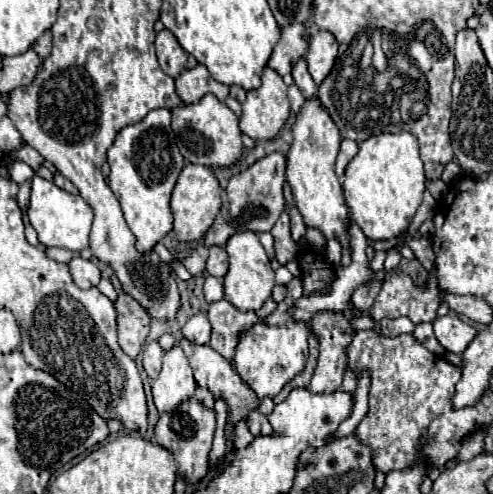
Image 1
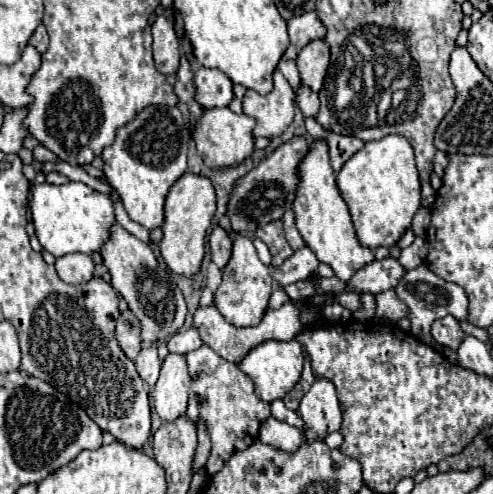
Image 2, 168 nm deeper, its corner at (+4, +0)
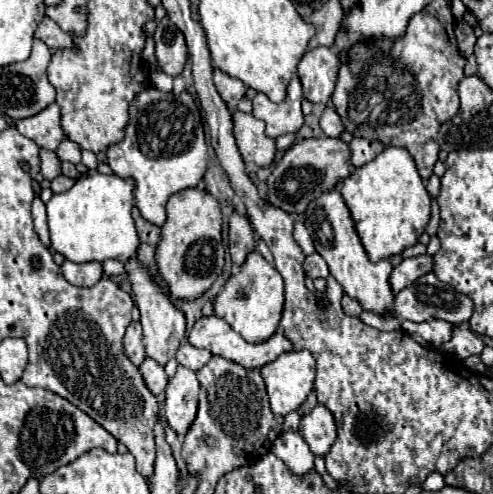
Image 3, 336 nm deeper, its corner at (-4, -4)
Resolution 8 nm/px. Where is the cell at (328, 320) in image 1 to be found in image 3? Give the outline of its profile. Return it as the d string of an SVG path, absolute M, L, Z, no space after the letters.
M318 403L308 415L302 417L300 433L314 455L326 455L338 437L334 415Z

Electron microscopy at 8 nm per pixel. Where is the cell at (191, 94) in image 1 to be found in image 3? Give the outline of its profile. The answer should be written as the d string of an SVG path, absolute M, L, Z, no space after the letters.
M214 69L214 85L216 85L216 91L220 93L220 97L224 99L224 103L228 105L230 111L236 109L238 101L246 93L246 85L240 79L234 79L226 73L222 73L220 69Z

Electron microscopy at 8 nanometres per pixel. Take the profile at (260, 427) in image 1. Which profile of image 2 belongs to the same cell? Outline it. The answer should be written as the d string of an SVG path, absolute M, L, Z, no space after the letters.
M268 417L262 427L260 427L260 435L258 439L266 445L272 445L280 451L298 451L298 447L302 445L304 437L302 437L302 431L298 427L292 427L288 423L280 423L276 421L274 417Z

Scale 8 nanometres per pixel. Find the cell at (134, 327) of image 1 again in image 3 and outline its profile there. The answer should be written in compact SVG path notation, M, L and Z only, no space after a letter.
M132 321L126 329L124 335L124 353L128 355L128 359L138 367L142 365L142 361L146 359L146 351L144 351L144 343L142 343L142 325L140 321Z

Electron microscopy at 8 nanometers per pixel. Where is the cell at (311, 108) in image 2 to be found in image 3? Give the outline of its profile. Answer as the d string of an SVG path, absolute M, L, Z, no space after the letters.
M326 105L326 109L322 111L320 127L322 127L324 135L328 135L328 137L340 137L340 133L344 131L344 125L342 125L342 121L332 105Z

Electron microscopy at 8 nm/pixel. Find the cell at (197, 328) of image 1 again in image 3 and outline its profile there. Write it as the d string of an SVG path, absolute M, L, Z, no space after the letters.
M182 343L180 349L178 349L178 353L176 353L176 361L178 361L180 365L190 367L192 371L198 371L200 367L204 367L204 365L210 361L210 357L212 357L210 351L198 349L198 347L190 345L190 343Z

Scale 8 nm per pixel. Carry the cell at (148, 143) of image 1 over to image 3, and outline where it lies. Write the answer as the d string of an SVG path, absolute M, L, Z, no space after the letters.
M154 87L142 91L136 97L136 103L132 103L124 141L108 147L106 155L114 175L134 179L134 201L140 215L162 227L170 195L196 187L208 167L202 117L194 99L186 91L176 97L174 93L164 93Z

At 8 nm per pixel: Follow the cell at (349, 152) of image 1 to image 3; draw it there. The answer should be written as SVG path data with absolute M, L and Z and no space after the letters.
M352 139L348 143L348 147L350 147L350 165L352 167L362 167L364 163L372 161L384 149L382 143L368 141L368 139Z

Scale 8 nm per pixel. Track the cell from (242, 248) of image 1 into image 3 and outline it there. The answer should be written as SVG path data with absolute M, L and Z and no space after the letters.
M252 251L242 263L240 271L226 281L224 289L214 299L214 315L222 317L248 343L260 343L276 331L282 315L282 305L284 285L280 273L258 251Z

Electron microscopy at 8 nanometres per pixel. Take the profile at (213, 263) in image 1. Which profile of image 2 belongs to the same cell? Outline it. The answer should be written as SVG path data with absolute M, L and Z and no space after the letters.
M216 227L210 235L210 251L212 251L212 261L224 269L230 255L232 255L232 237L226 229Z

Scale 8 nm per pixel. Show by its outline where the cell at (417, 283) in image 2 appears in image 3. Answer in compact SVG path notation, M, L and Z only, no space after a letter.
M434 273L422 275L410 287L396 293L396 297L394 297L392 305L390 305L392 315L396 315L400 319L410 319L414 323L444 319L444 321L450 321L454 325L460 325L460 323L464 323L464 321L468 321L472 317L472 311L474 311L472 299L468 295L464 295L464 293L458 293L454 287L442 283Z

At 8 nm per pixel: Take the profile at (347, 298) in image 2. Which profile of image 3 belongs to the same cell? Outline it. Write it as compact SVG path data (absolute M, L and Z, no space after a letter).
M348 295L342 297L342 309L344 309L344 313L350 315L350 317L358 317L358 315L362 313L362 305L360 305L356 299L348 297Z

